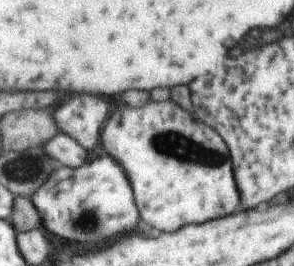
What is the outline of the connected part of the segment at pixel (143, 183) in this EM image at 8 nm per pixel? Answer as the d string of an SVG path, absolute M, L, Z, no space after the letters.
M171 99L160 102L149 100L141 107L125 105L115 110L102 126L99 143L126 172L141 220L162 233L178 231L182 226L191 223L198 225L223 218L239 208L239 192L233 180L231 158L225 142L217 136L213 128L199 119L194 119L189 111Z

